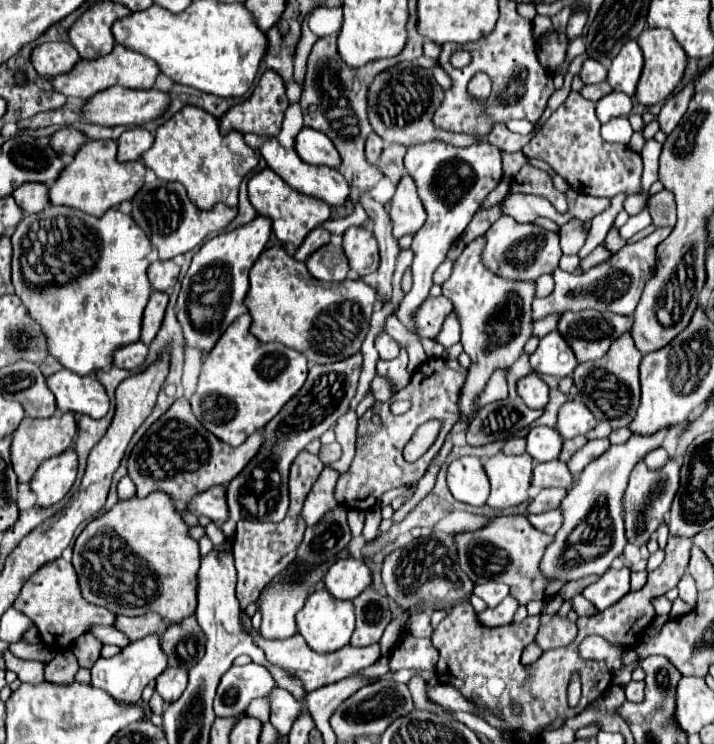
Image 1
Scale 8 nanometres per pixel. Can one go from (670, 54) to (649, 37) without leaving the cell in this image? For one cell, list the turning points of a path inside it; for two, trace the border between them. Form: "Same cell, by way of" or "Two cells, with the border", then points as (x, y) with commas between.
Same cell, by way of (654, 32)

